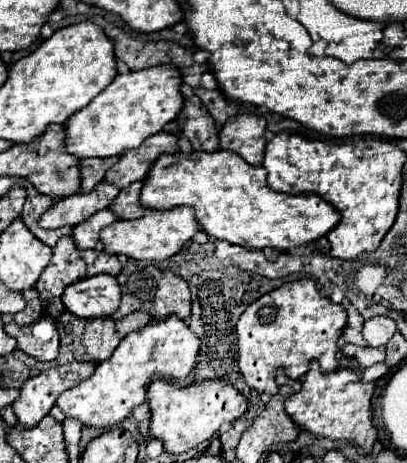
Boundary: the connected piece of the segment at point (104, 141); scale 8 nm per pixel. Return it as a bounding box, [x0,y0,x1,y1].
[65,66,183,158]

